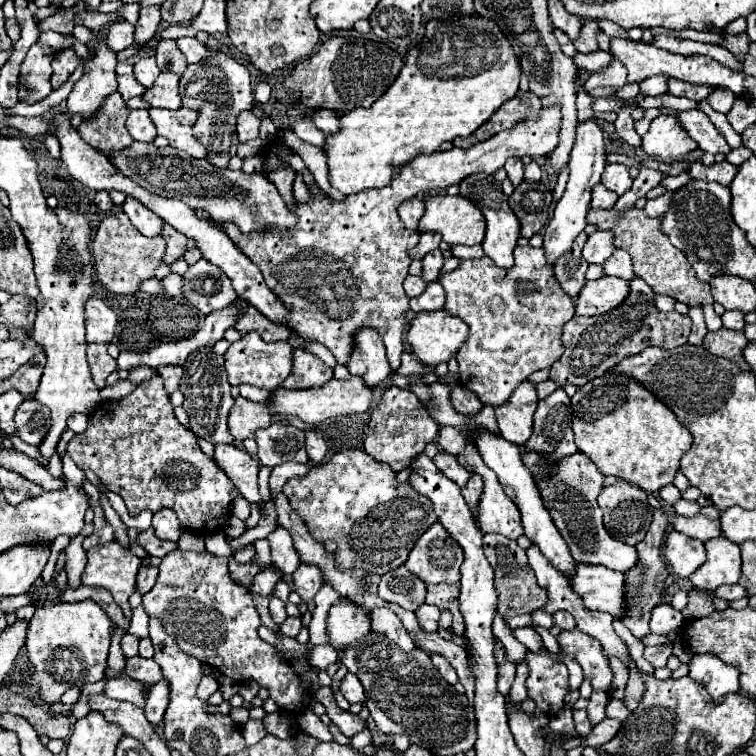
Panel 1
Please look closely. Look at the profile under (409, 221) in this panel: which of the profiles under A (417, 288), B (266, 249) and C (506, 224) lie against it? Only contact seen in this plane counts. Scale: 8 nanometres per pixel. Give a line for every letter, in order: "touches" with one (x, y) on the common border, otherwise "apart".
A: apart
B: touches (399, 217)
C: apart

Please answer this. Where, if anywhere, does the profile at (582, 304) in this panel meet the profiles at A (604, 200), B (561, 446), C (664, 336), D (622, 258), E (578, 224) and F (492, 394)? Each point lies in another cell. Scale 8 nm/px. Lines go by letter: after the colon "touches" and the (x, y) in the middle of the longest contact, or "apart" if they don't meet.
A: apart
B: apart
C: touches (610, 310)
D: touches (617, 276)
E: apart
F: touches (574, 307)

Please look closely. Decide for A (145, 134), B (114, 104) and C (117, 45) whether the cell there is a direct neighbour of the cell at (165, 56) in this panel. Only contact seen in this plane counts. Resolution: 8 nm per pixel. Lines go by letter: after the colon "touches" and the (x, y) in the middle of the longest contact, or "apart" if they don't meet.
A: apart
B: apart
C: apart

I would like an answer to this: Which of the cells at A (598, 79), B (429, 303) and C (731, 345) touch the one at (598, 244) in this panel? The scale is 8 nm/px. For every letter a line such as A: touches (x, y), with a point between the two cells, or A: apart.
A: apart
B: apart
C: apart

